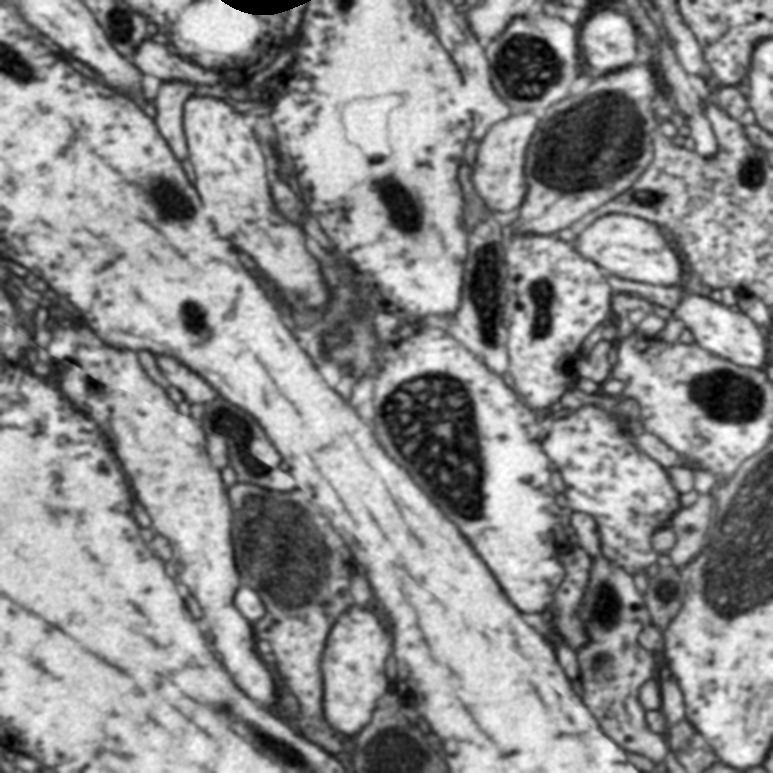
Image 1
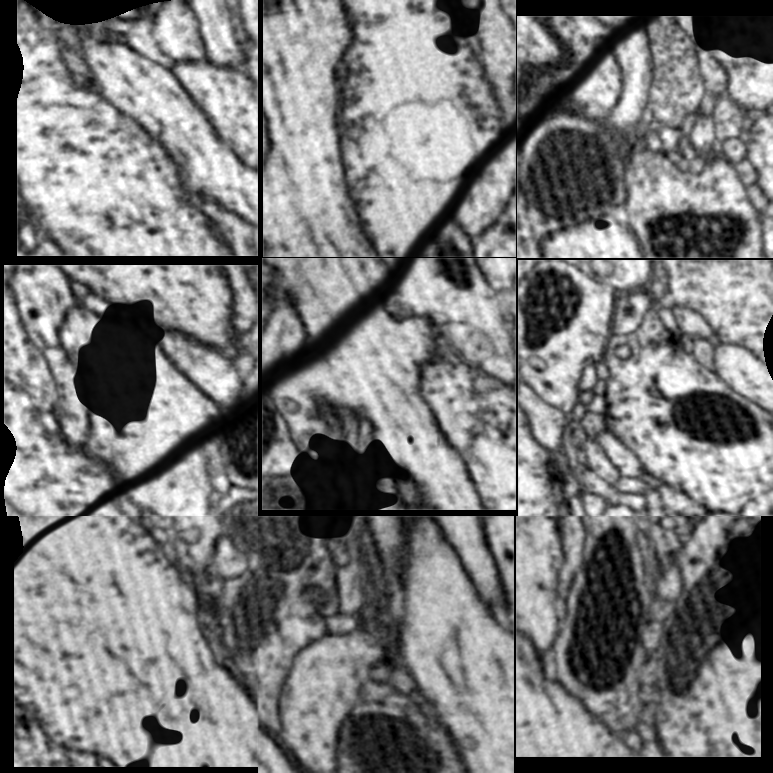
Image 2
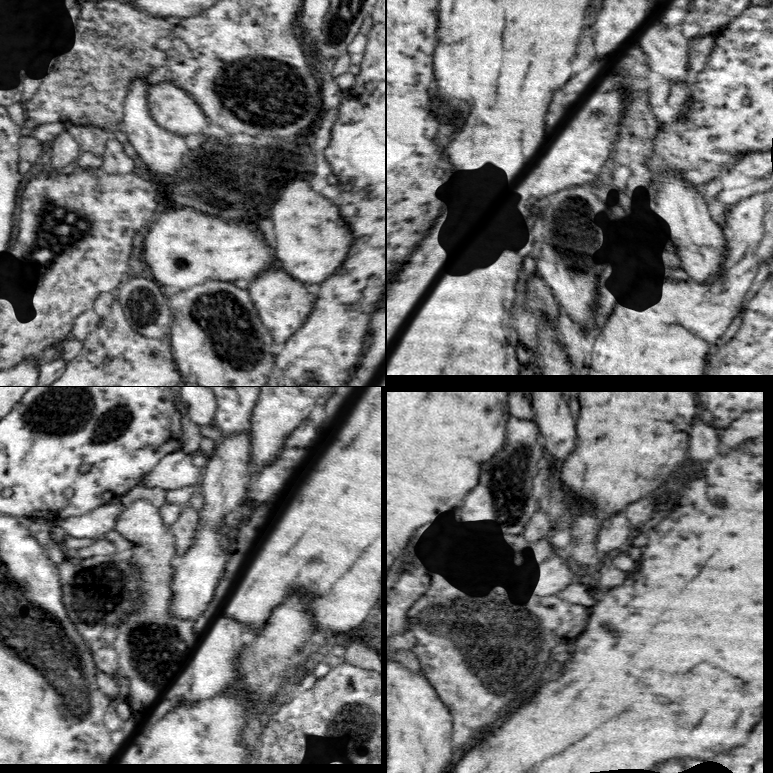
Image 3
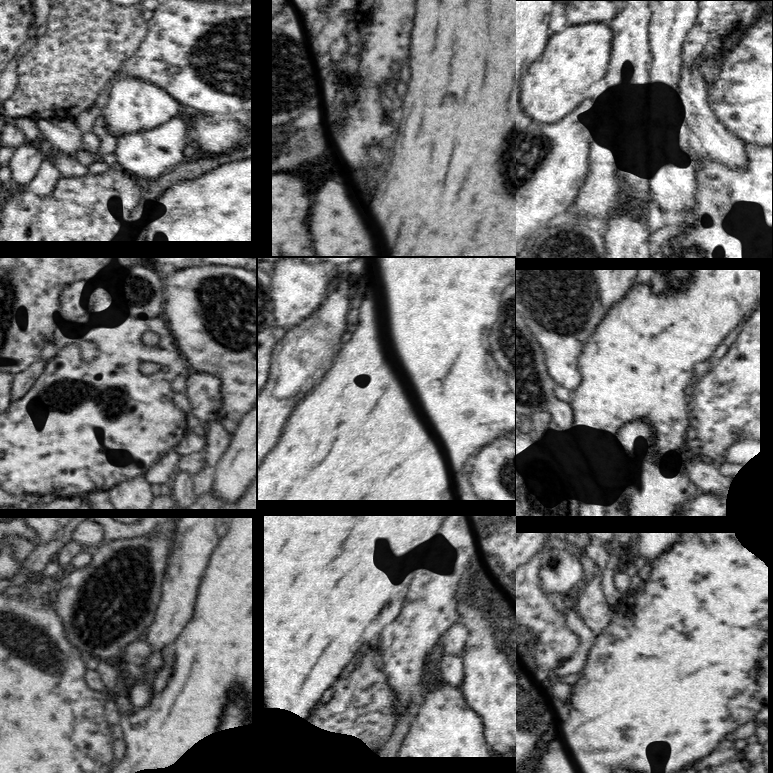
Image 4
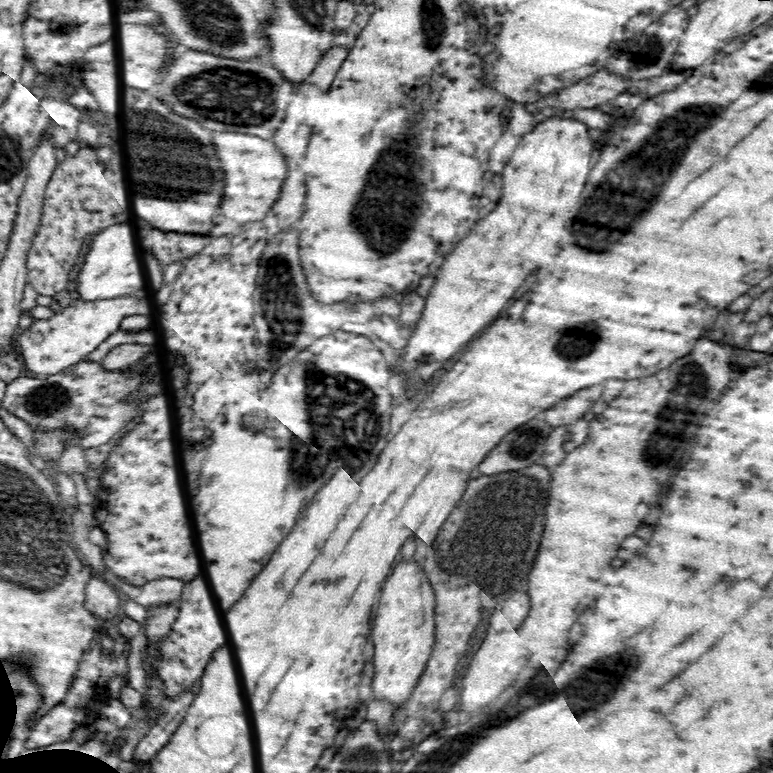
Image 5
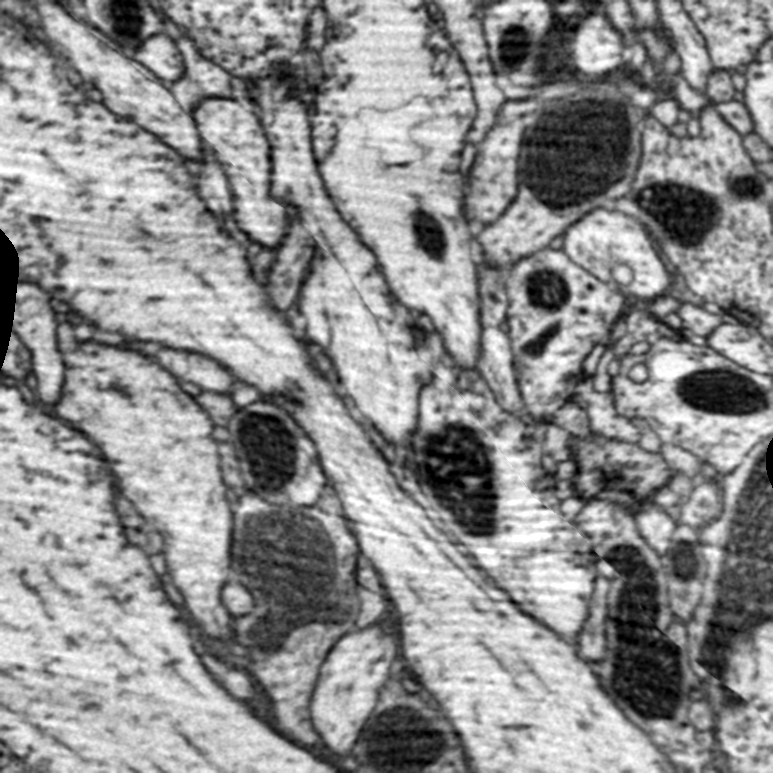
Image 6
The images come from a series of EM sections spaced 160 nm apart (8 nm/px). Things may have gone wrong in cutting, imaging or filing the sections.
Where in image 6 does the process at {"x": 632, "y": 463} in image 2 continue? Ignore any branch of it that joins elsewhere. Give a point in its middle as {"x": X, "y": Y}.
{"x": 603, "y": 418}

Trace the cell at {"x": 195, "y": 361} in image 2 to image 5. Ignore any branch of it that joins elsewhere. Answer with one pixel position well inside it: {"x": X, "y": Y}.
{"x": 568, "y": 411}

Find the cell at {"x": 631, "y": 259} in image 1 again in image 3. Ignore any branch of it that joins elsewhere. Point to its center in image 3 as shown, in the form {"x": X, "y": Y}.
{"x": 183, "y": 248}

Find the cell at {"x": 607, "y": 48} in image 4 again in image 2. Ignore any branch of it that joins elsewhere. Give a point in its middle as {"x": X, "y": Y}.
{"x": 241, "y": 113}

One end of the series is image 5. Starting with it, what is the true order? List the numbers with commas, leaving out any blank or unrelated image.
5, 1, 6, 2, 3, 4

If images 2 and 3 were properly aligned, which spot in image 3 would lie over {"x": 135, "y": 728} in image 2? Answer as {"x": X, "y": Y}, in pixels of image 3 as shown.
{"x": 645, "y": 739}

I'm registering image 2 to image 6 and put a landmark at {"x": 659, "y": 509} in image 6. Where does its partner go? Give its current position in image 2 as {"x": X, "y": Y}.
{"x": 645, "y": 519}

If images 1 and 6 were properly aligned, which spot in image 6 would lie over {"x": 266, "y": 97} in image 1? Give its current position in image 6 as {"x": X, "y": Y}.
{"x": 286, "y": 111}

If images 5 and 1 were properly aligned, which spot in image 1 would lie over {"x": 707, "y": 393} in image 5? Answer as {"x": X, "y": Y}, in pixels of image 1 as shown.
{"x": 88, "y": 395}

